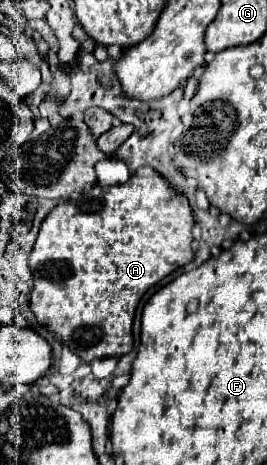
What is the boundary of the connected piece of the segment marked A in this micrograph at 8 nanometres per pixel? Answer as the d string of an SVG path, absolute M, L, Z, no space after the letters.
M142 166L142 170L136 170L126 184L118 184L118 186L110 186L110 188L94 186L78 202L68 202L66 200L66 202L56 204L48 212L48 216L42 220L36 244L34 244L34 248L28 256L28 266L30 266L32 276L34 276L34 288L32 288L32 294L30 294L30 310L36 314L36 320L46 330L54 332L86 364L90 364L96 358L108 358L108 356L120 358L120 356L128 354L132 350L132 320L134 320L134 312L136 312L136 306L138 306L140 298L156 282L160 282L170 272L174 272L176 268L188 264L194 258L194 252L192 252L192 226L194 226L194 214L192 214L192 208L190 208L188 200L180 192L170 188L170 184L164 182L164 178L158 176L158 172L152 170L150 166Z

